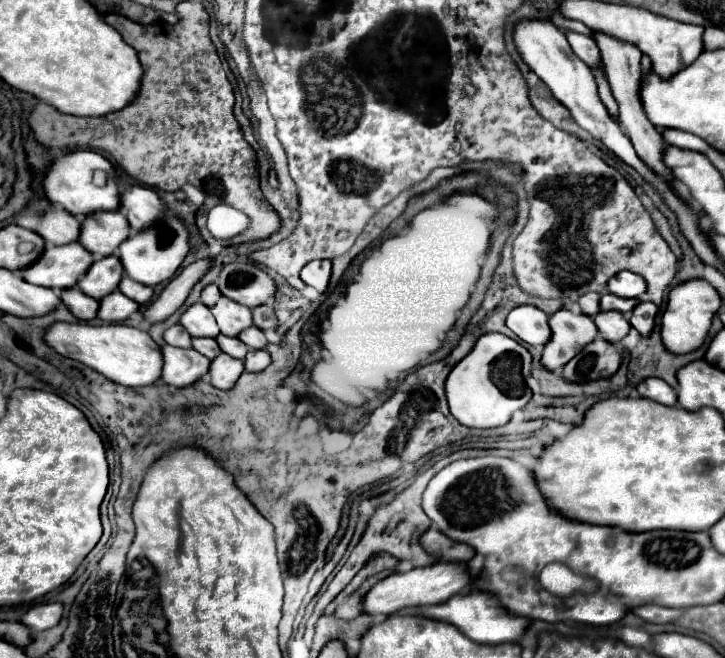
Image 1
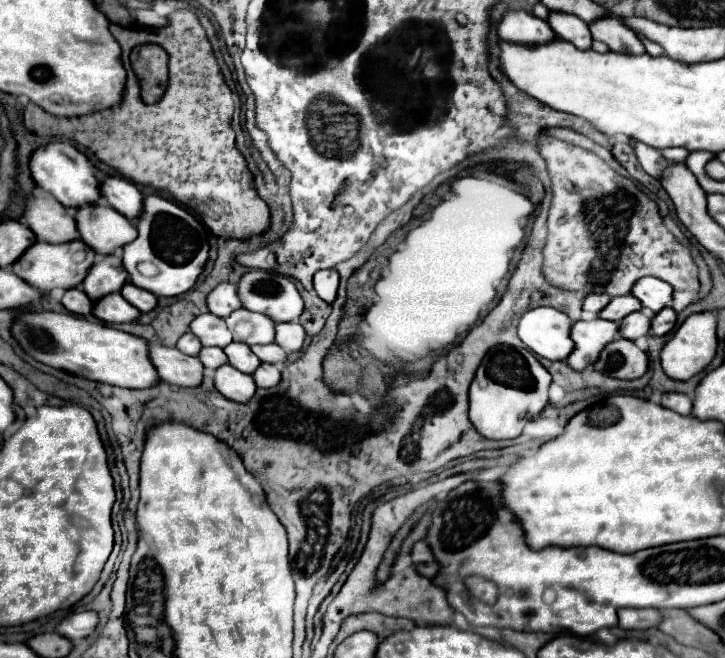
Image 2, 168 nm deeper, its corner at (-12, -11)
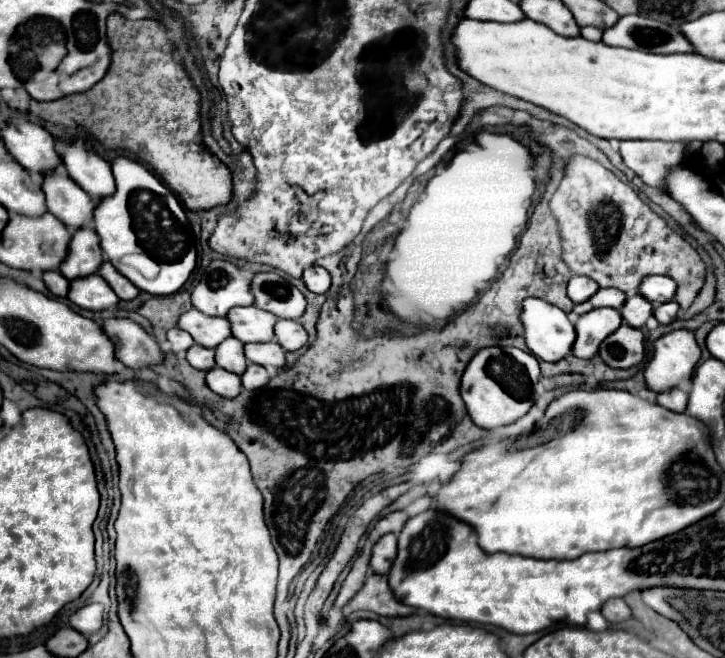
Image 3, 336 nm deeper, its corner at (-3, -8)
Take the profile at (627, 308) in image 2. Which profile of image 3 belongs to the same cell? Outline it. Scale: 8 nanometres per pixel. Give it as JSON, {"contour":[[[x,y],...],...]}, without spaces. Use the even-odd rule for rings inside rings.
{"contour":[[[601,288],[595,292],[595,296],[591,296],[591,300],[585,300],[583,304],[575,304],[573,312],[577,316],[593,310],[593,308],[603,308],[603,306],[609,306],[609,308],[621,308],[625,304],[625,298],[627,294],[619,292],[617,288]]]}

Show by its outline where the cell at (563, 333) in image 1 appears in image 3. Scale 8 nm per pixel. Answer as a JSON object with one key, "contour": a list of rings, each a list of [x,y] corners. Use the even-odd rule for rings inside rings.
{"contour":[[[595,308],[577,318],[577,340],[573,344],[573,356],[593,358],[601,342],[621,326],[621,312],[615,308]]]}

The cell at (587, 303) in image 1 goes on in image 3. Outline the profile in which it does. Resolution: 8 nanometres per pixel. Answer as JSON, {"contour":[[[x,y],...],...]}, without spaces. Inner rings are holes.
{"contour":[[[571,276],[569,284],[567,284],[567,296],[575,304],[589,300],[597,290],[599,290],[599,286],[595,284],[595,280],[591,280],[587,276]]]}

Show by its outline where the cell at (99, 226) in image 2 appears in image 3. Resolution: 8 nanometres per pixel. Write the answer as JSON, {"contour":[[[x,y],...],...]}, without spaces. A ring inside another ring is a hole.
{"contour":[[[51,172],[51,176],[43,176],[43,194],[47,196],[47,210],[67,228],[91,224],[95,204],[67,174]]]}

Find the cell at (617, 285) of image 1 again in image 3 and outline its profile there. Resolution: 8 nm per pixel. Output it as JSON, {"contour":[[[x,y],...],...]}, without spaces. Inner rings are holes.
{"contour":[[[647,276],[641,282],[639,292],[649,302],[653,302],[655,306],[659,306],[659,304],[665,304],[665,302],[673,300],[673,296],[677,292],[677,284],[675,284],[675,280],[671,280],[667,276]]]}

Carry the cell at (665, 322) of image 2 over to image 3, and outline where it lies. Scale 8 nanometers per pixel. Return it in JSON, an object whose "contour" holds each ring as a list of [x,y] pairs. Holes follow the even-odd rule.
{"contour":[[[665,302],[665,304],[661,304],[661,306],[655,308],[653,316],[655,316],[661,324],[669,324],[669,322],[673,322],[673,320],[677,318],[677,310],[679,310],[679,304],[677,304],[677,302]]]}

